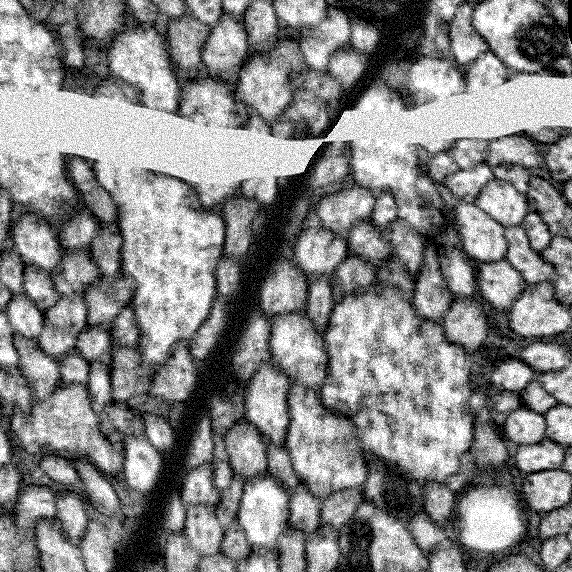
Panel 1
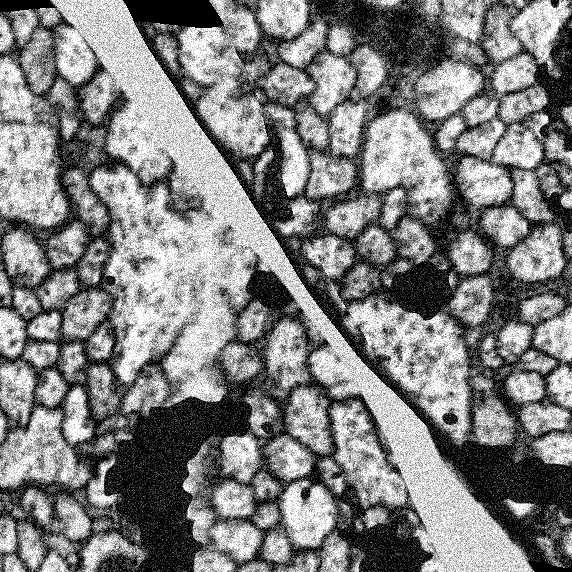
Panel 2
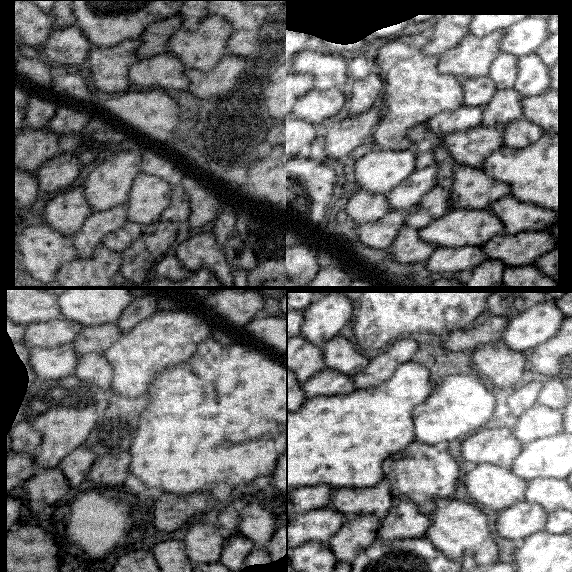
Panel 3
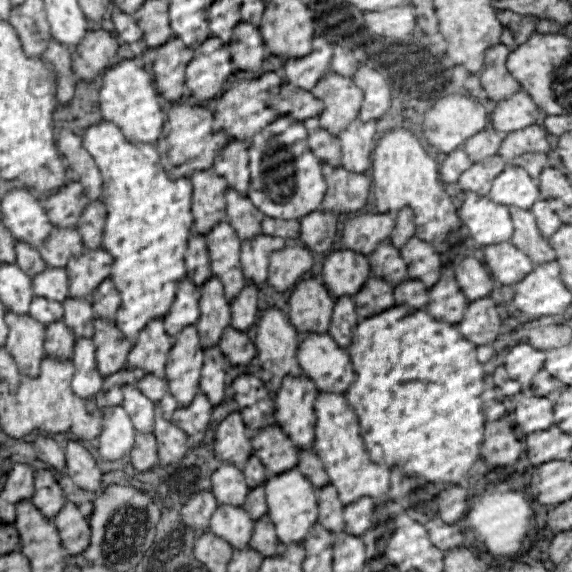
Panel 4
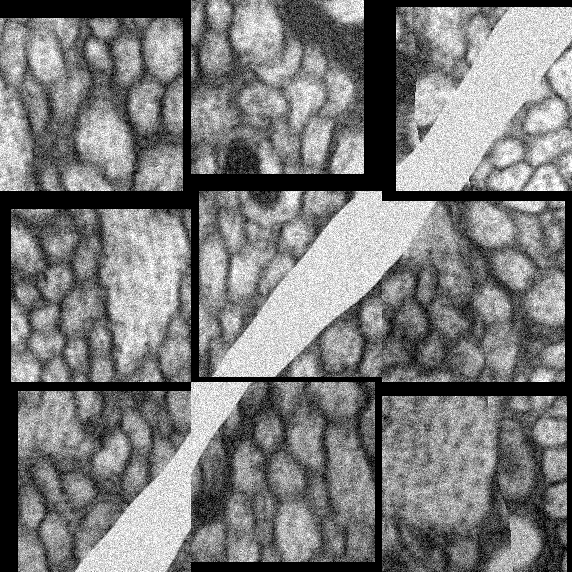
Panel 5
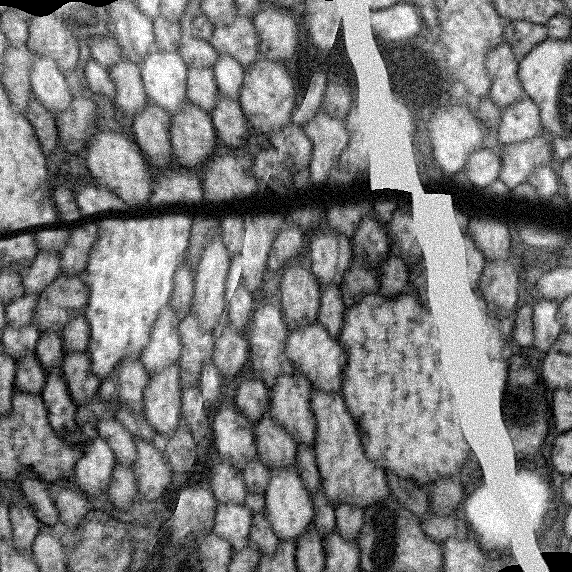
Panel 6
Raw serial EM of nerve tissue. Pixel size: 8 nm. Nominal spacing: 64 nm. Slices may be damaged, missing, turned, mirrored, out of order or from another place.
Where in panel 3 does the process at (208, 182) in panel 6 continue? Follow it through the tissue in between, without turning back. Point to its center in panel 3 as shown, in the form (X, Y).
(457, 528)

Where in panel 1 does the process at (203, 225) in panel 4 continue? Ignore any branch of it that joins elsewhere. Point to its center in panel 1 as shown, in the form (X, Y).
(240, 211)

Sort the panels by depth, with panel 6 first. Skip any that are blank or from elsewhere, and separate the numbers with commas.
6, 5, 2, 4, 3, 1

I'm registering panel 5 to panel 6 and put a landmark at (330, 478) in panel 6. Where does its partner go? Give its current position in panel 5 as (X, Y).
(340, 510)

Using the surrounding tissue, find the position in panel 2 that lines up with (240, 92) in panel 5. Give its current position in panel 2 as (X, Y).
(266, 79)

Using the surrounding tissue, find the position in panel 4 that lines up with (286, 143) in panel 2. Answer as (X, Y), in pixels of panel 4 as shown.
(300, 166)

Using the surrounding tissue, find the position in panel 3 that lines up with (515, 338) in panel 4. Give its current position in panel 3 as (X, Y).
(277, 511)

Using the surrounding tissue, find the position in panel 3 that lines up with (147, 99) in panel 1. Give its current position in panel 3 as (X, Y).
(432, 414)

